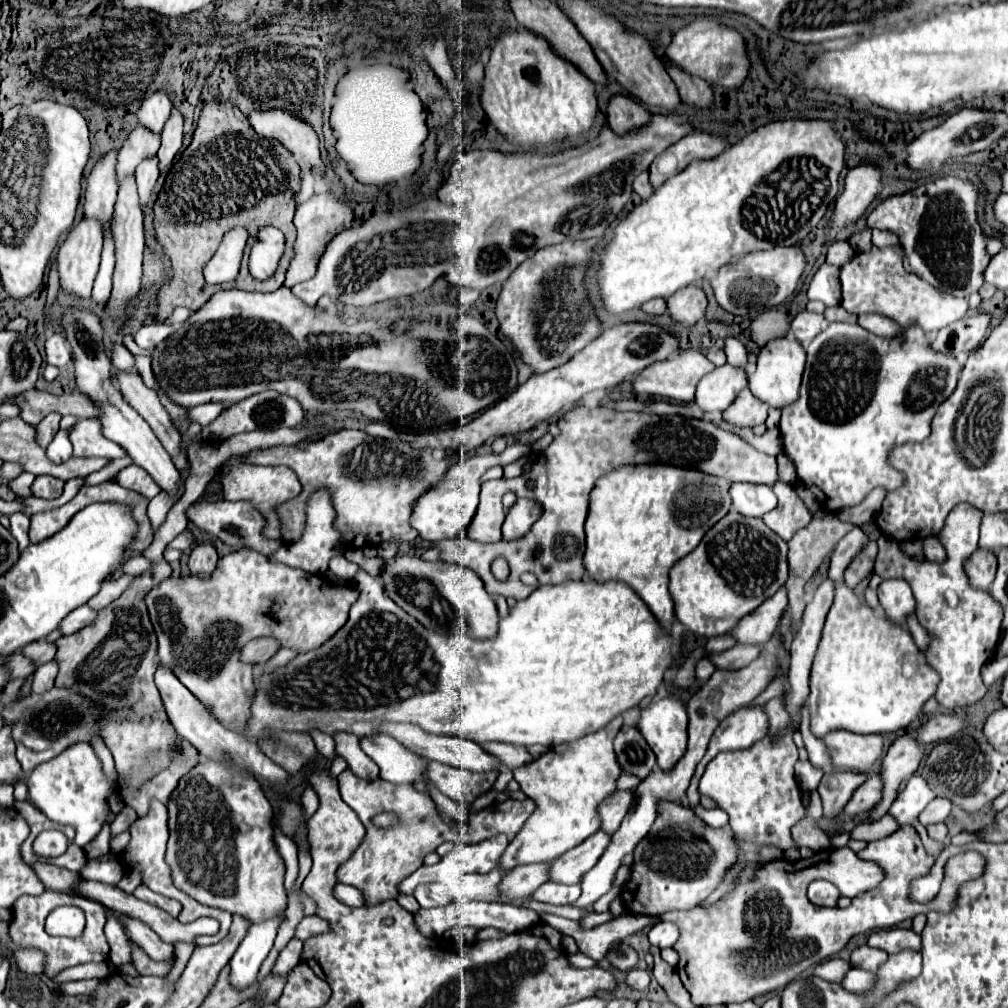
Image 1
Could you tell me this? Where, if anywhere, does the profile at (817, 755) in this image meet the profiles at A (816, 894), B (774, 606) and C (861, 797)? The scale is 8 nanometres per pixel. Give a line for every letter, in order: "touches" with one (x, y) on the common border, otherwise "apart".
A: apart
B: apart
C: apart

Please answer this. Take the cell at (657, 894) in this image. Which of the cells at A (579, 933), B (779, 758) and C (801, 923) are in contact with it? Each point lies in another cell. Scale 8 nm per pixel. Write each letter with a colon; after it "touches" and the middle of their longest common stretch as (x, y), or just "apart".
A: touches (643, 914)
B: touches (735, 841)
C: touches (679, 909)

